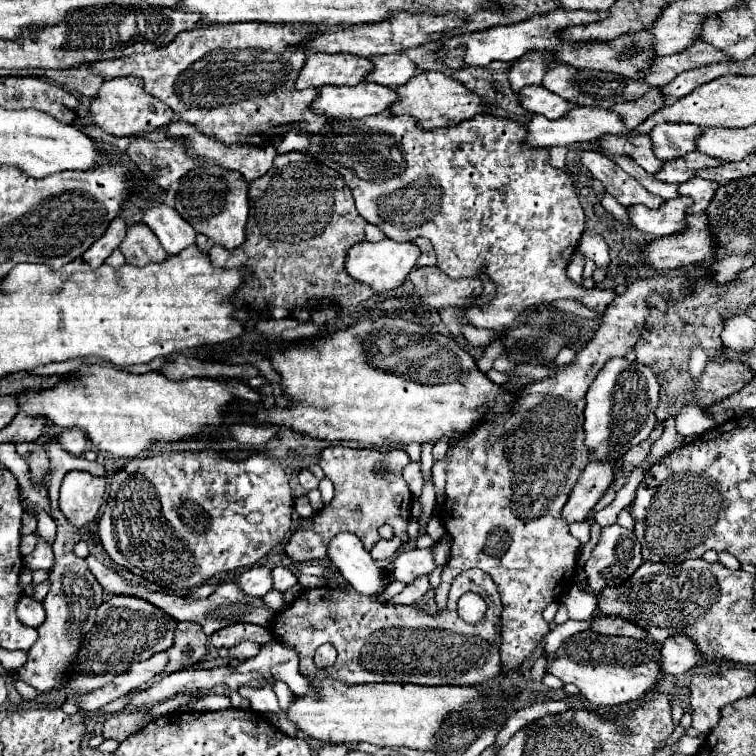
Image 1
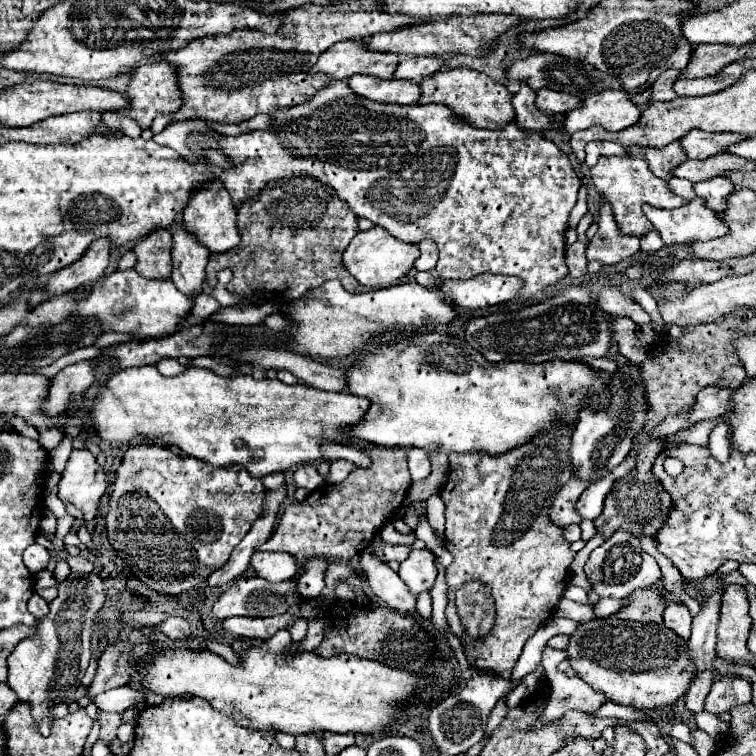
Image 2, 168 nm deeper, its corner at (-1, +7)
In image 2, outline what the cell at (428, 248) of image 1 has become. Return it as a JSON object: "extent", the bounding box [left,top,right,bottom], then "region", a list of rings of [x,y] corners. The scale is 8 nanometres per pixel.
{"extent":[414,240,438,270],"region":[[[422,240],[418,244],[420,248],[420,258],[416,260],[414,268],[416,270],[434,270],[436,268],[436,262],[438,262],[438,248],[432,240]]]}

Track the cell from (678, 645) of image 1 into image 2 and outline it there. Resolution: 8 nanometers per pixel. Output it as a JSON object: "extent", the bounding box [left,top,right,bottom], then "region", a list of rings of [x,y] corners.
{"extent":[664,604,692,640],"region":[[[668,604],[664,610],[664,624],[670,628],[674,634],[678,634],[682,640],[690,638],[690,628],[692,628],[692,616],[688,614],[688,608],[684,604]]]}

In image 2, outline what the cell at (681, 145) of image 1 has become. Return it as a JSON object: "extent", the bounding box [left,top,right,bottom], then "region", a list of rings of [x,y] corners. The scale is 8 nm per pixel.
{"extent":[680,128,742,160],"region":[[[700,128],[690,130],[686,136],[680,138],[680,146],[686,152],[690,160],[704,160],[708,156],[714,156],[718,152],[724,152],[724,148],[732,142],[738,142],[742,136],[730,134],[730,132],[706,132]]]}

